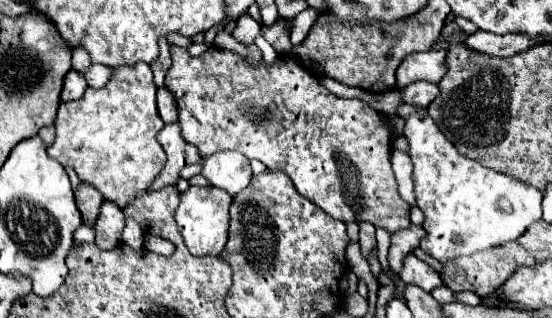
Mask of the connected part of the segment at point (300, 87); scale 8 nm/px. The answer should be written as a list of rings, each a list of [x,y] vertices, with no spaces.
[[[171,46],[171,60],[173,64],[165,76],[165,86],[175,96],[183,140],[197,146],[201,156],[237,150],[249,160],[263,162],[269,170],[283,170],[293,180],[299,194],[341,222],[371,222],[375,228],[383,228],[389,234],[411,224],[409,204],[397,192],[389,162],[391,132],[381,114],[371,106],[361,100],[337,98],[289,54],[281,54],[269,68],[263,62],[251,68],[241,56],[229,50],[211,48],[193,58],[185,48]]]

